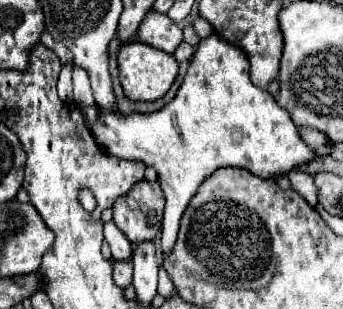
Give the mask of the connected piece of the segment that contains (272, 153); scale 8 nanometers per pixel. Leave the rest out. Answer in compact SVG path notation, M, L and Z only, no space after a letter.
M215 35L201 39L197 45L179 93L169 105L147 115L121 115L99 109L93 137L103 151L123 159L137 159L157 169L167 201L161 239L163 255L175 245L185 207L199 185L217 169L241 167L261 179L273 179L317 157L317 153L303 143L289 113L279 109L273 95L251 83L245 53Z

